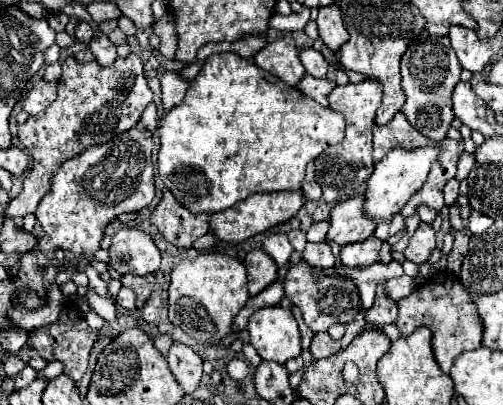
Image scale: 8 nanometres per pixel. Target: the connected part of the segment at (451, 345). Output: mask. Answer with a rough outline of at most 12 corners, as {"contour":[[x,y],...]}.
{"contour":[[451,272],[397,302],[401,336],[433,334],[445,374],[481,346],[483,324]]}

